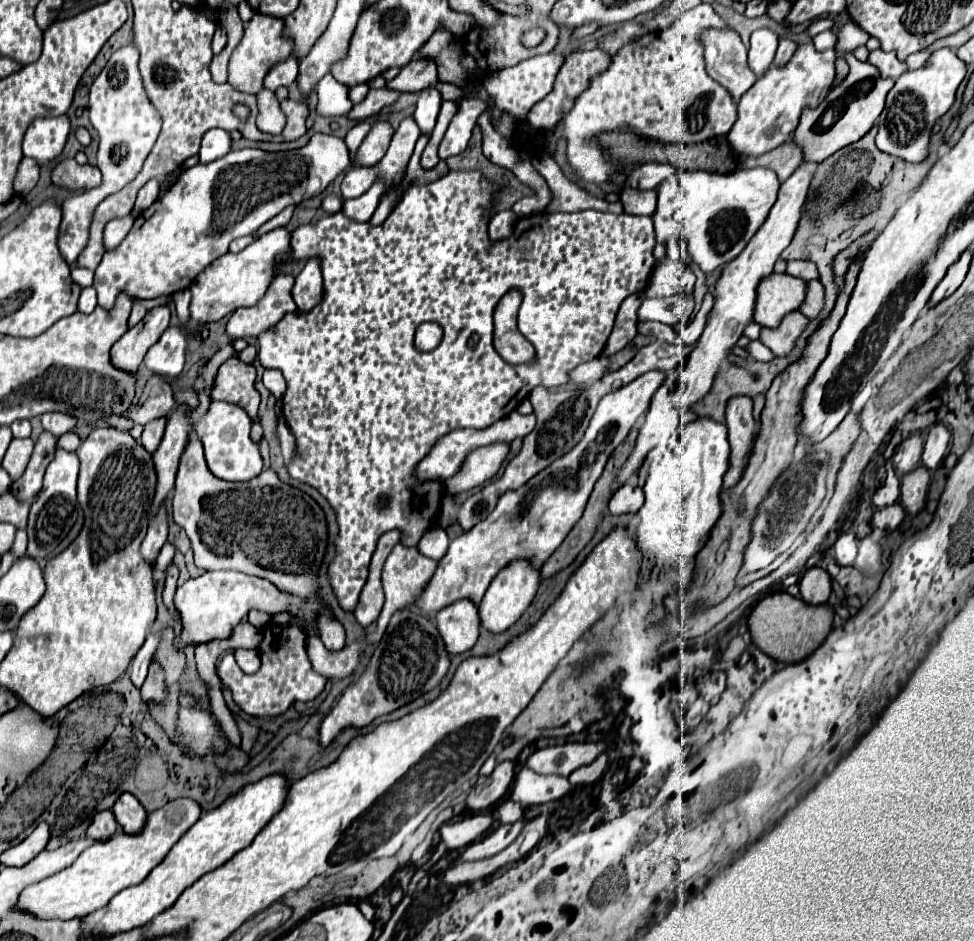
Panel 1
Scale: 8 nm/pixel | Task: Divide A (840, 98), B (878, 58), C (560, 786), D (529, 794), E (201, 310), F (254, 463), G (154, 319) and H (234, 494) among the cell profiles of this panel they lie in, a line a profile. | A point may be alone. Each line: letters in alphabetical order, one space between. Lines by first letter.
A
B
C D
E
F
G
H

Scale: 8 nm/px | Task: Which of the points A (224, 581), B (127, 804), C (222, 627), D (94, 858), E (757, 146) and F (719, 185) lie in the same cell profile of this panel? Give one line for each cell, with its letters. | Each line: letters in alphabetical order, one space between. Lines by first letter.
A C
B
D
E
F

